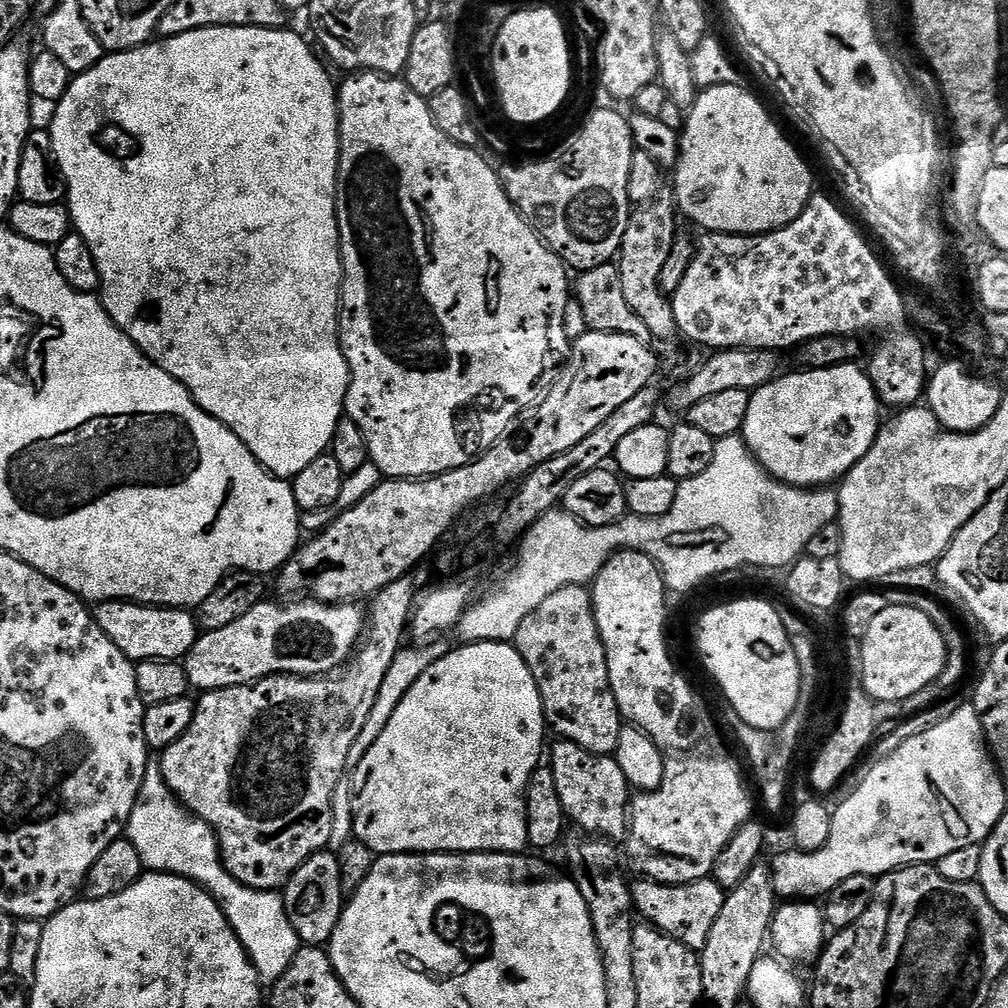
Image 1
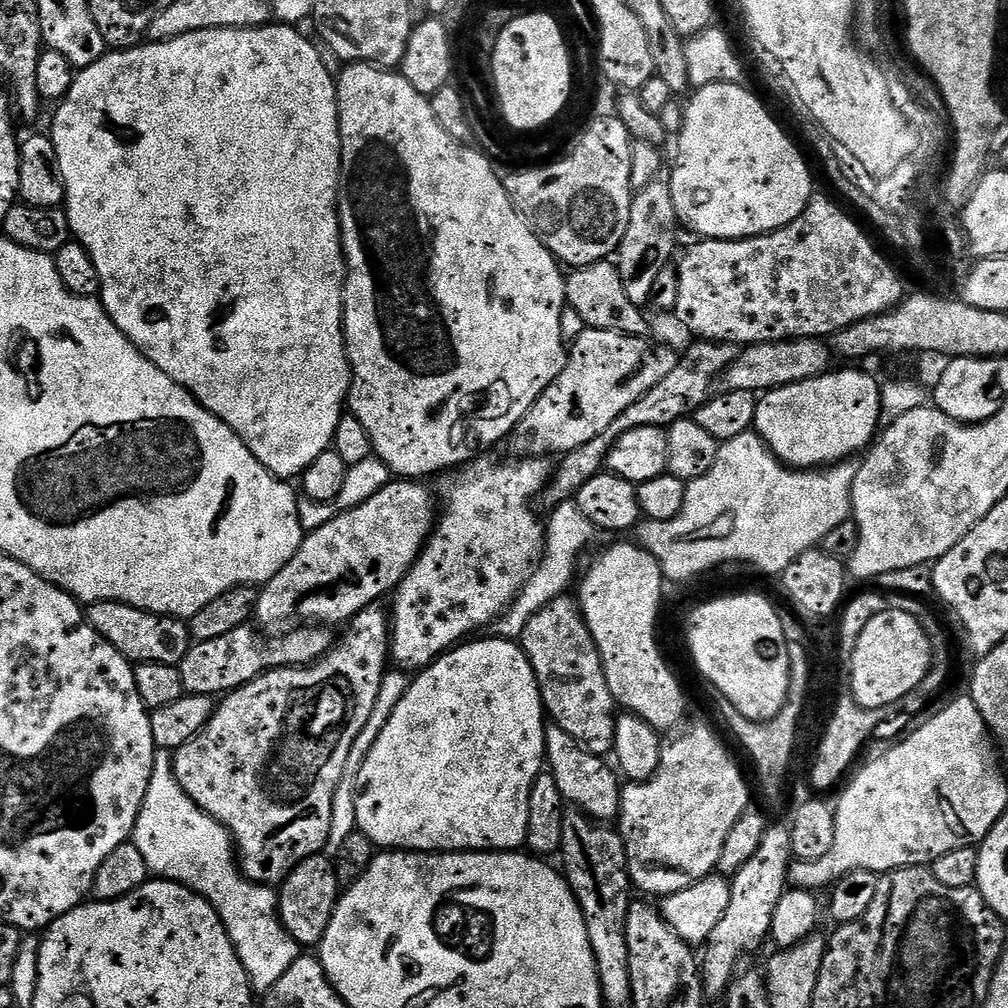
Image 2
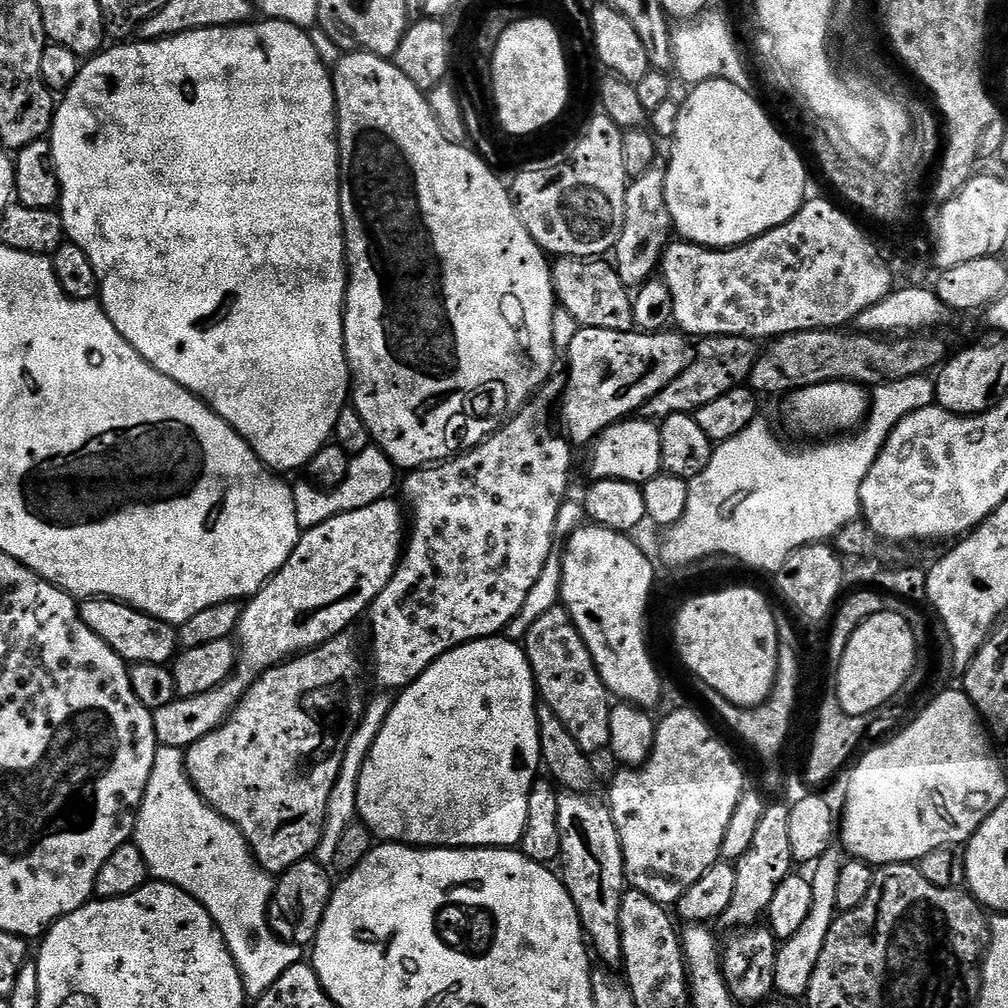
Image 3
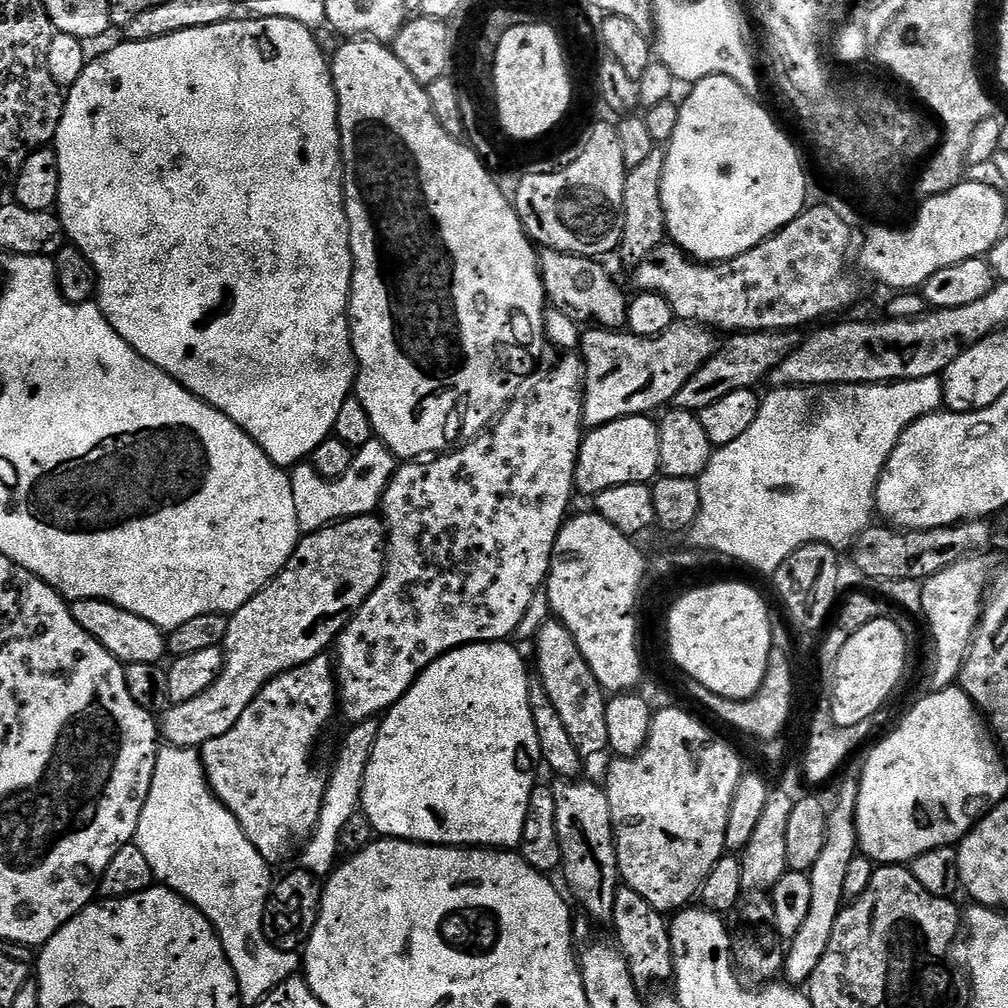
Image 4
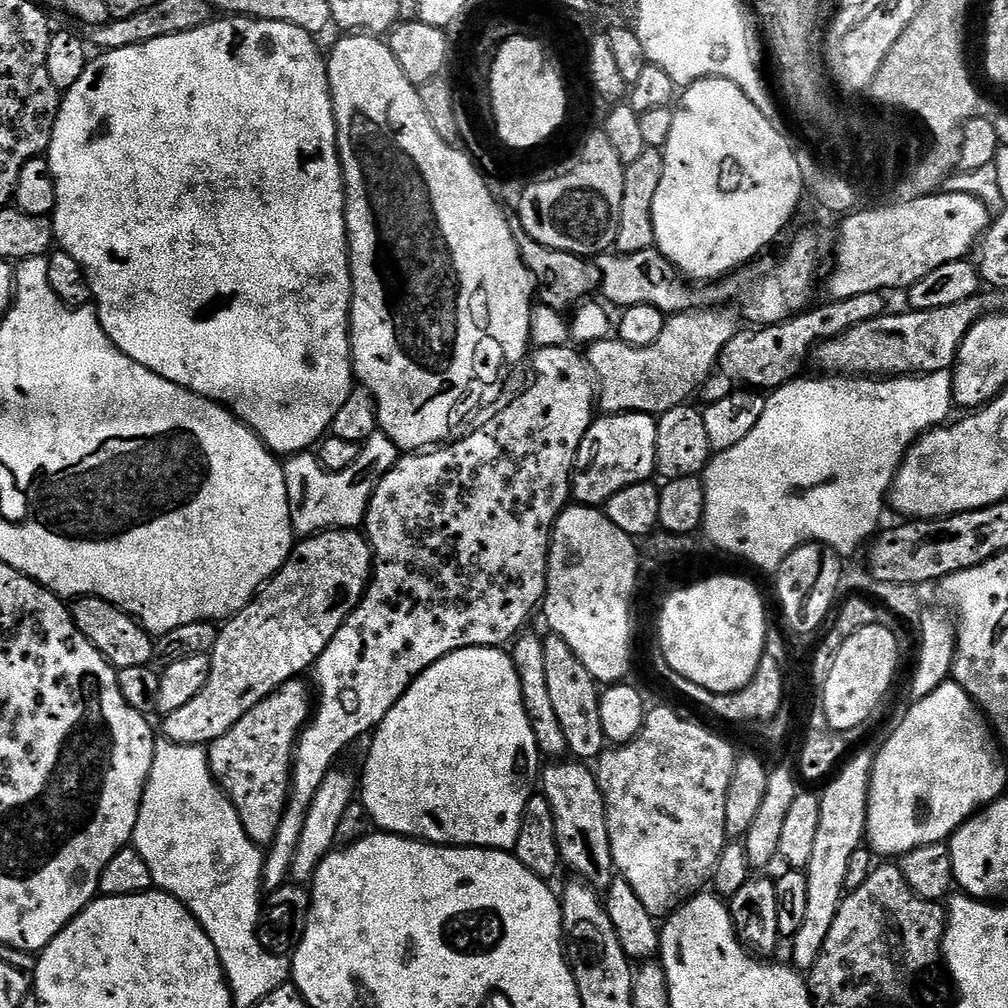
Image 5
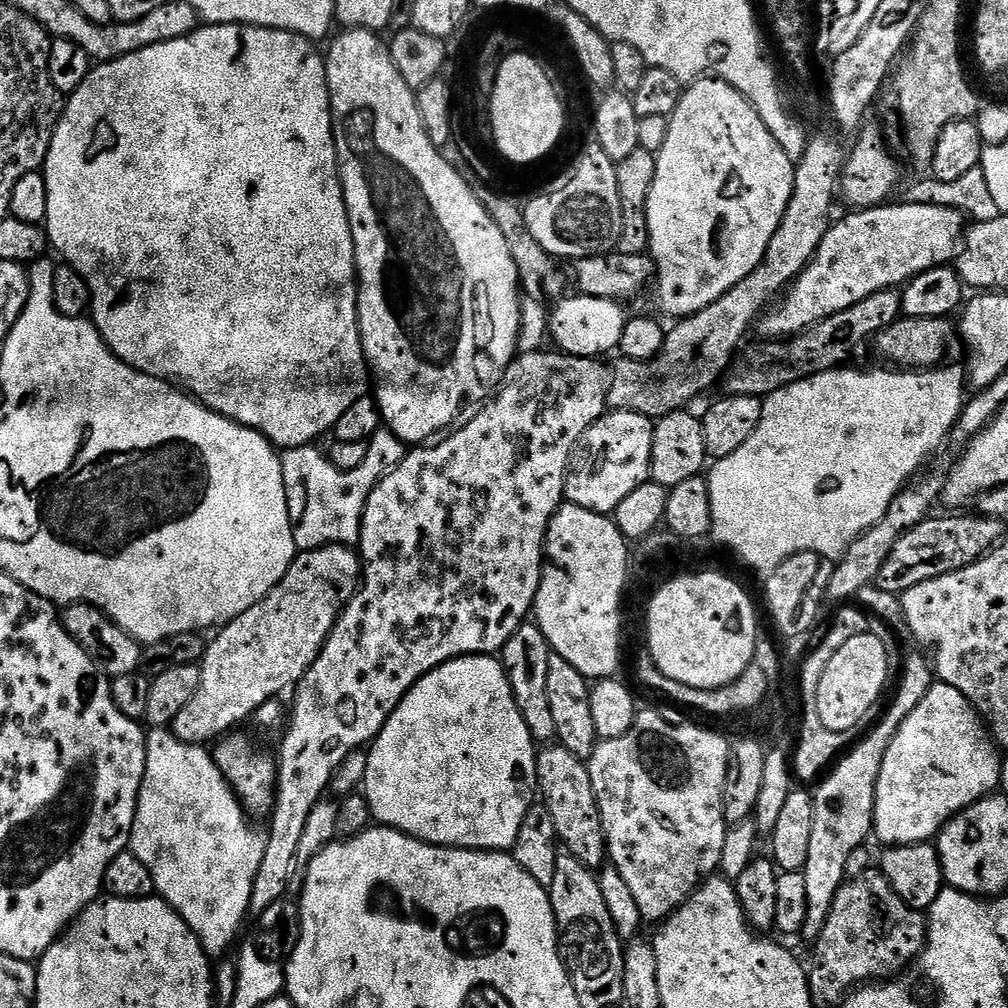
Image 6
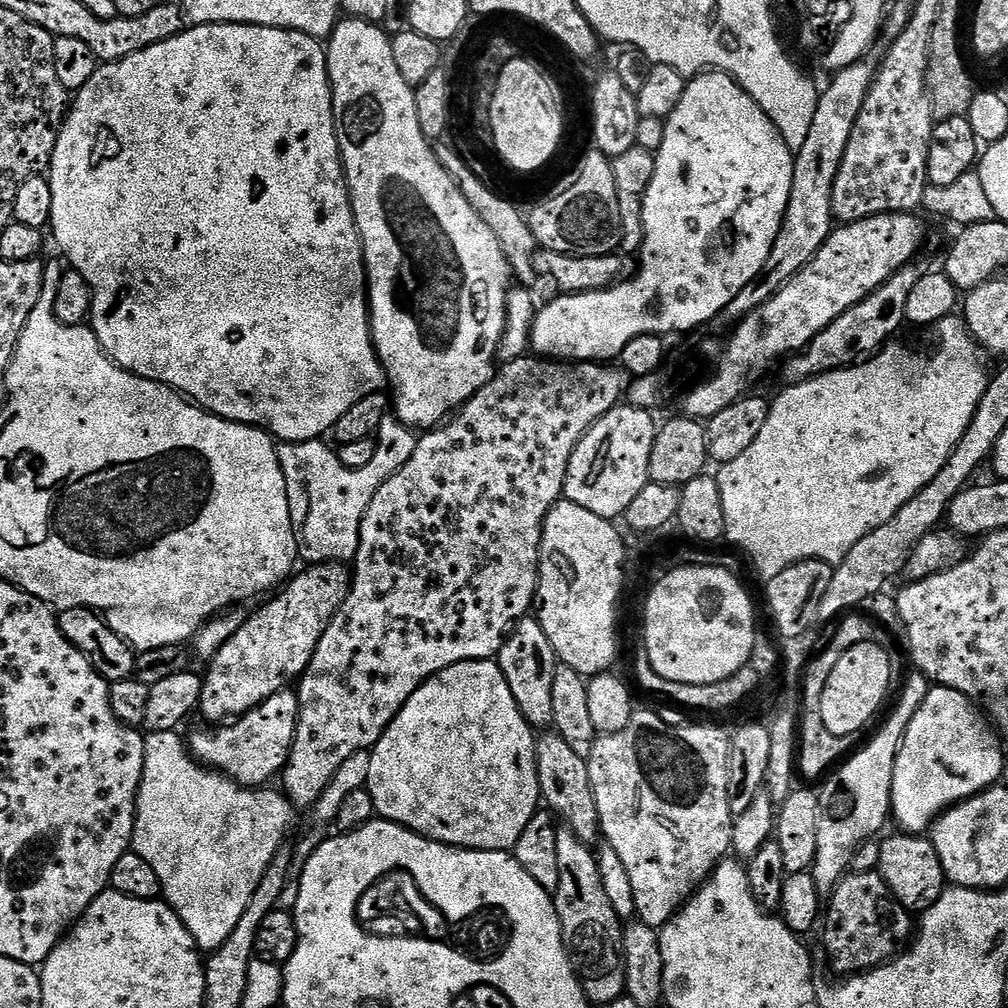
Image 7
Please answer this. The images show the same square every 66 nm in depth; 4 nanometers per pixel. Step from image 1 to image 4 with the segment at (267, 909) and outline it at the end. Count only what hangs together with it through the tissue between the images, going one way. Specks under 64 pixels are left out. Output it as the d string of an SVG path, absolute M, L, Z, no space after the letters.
M164 746L157 751L154 778L138 818L134 842L149 860L153 877L163 887L190 901L212 923L226 950L226 958L236 975L240 999L245 1005L255 1006L262 998L266 998L266 994L301 971L301 953L296 950L283 952L274 947L264 933L264 908L274 883L273 869L262 858L262 854L258 854L254 842L246 838L235 814L221 800L216 799L204 776L204 764L200 761L197 749Z

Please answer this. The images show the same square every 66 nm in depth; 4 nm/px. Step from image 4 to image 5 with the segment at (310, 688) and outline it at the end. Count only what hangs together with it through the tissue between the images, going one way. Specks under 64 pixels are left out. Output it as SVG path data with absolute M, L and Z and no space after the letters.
M300 678L287 680L206 748L216 783L240 811L248 836L261 846L271 845L276 838L290 796L296 742L314 712L314 696L308 693L304 682Z

